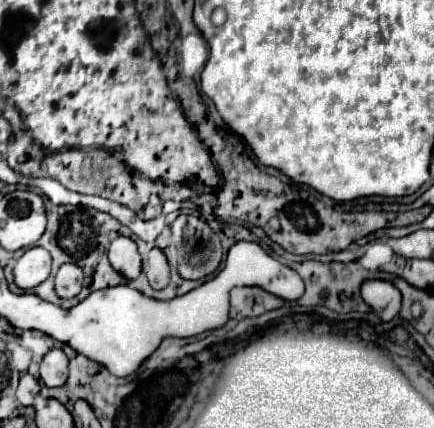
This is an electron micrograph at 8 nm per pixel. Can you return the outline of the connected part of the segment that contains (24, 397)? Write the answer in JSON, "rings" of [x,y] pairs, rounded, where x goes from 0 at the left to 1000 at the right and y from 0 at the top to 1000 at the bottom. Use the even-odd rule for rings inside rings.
{"rings":[[[55,871],[46,881],[46,900],[41,900],[41,914],[37,914],[37,928],[51,946],[74,946],[83,923],[92,914],[92,895],[69,876],[69,871]]]}

